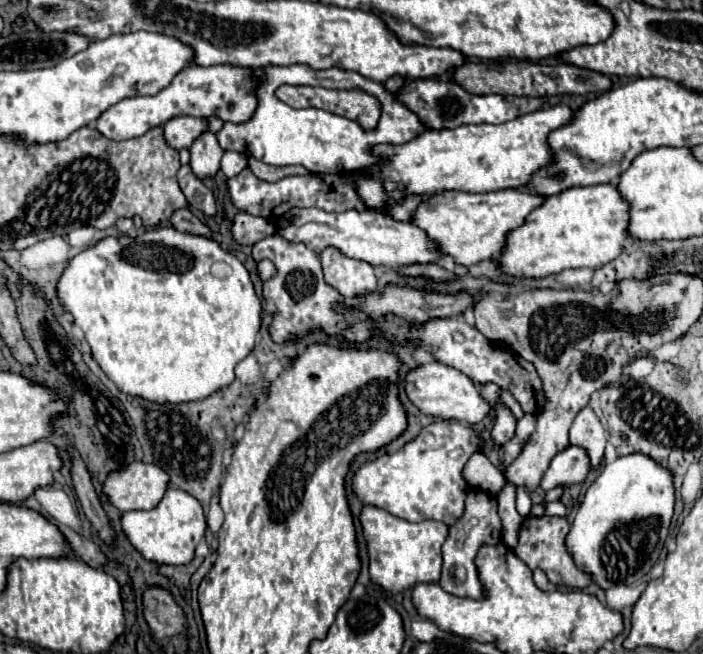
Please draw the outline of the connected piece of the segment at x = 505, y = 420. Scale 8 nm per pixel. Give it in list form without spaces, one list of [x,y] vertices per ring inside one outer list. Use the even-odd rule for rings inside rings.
[[[498,401],[498,405],[496,405],[496,425],[492,427],[492,433],[490,433],[494,445],[502,445],[502,443],[510,441],[512,435],[514,435],[514,429],[516,429],[516,419],[508,411],[508,407],[504,407]]]

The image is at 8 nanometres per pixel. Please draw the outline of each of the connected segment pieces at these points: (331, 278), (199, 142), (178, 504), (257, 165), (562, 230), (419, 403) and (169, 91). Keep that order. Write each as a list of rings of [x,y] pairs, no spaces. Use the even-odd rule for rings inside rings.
[[[328,247],[320,255],[324,279],[342,297],[354,299],[356,295],[368,295],[376,291],[376,275],[372,265],[344,257],[338,249]]]
[[[204,131],[190,147],[190,167],[196,173],[196,177],[212,177],[220,169],[220,159],[222,159],[222,149],[214,137],[214,133]]]
[[[172,489],[164,493],[164,499],[150,511],[126,511],[120,519],[122,531],[132,543],[132,547],[152,563],[166,565],[184,565],[194,557],[194,547],[204,539],[206,519],[202,505],[182,489]]]
[[[248,155],[248,169],[264,181],[278,181],[286,175],[306,175],[308,169],[300,167],[300,165],[288,165],[288,167],[272,167],[266,163],[260,163],[258,159],[252,159],[252,155]]]
[[[614,185],[566,189],[544,199],[520,227],[508,231],[504,251],[496,257],[498,271],[512,277],[546,277],[562,269],[602,267],[622,253],[622,243],[628,239],[626,223],[628,203]]]
[[[432,361],[432,363],[422,363],[416,369],[410,369],[404,377],[404,391],[408,399],[424,413],[432,415],[438,419],[456,419],[462,423],[478,423],[484,417],[488,417],[488,403],[482,399],[480,391],[476,385],[458,369]]]
[[[190,65],[184,71],[180,71],[168,87],[158,91],[156,95],[146,97],[128,97],[120,103],[106,109],[98,121],[96,129],[114,141],[132,139],[144,135],[148,129],[164,125],[166,121],[180,117],[180,115],[192,115],[192,117],[220,117],[222,121],[242,123],[248,121],[256,109],[256,79],[252,77],[252,69],[244,67],[232,67],[232,65],[214,65],[214,67],[198,67]]]

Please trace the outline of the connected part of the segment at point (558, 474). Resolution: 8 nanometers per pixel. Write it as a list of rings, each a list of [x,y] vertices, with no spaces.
[[[566,447],[552,459],[540,487],[544,491],[556,489],[558,485],[568,489],[574,483],[582,483],[588,471],[590,471],[590,461],[586,451],[580,447]]]

